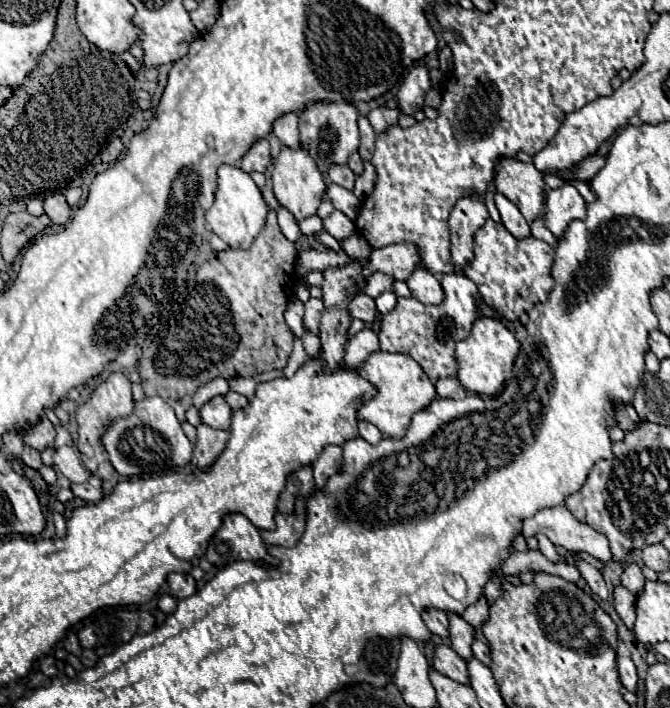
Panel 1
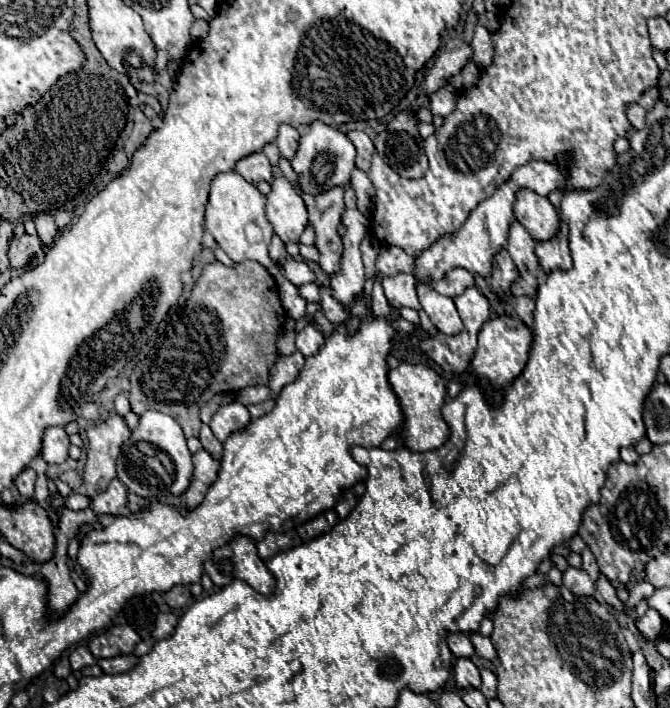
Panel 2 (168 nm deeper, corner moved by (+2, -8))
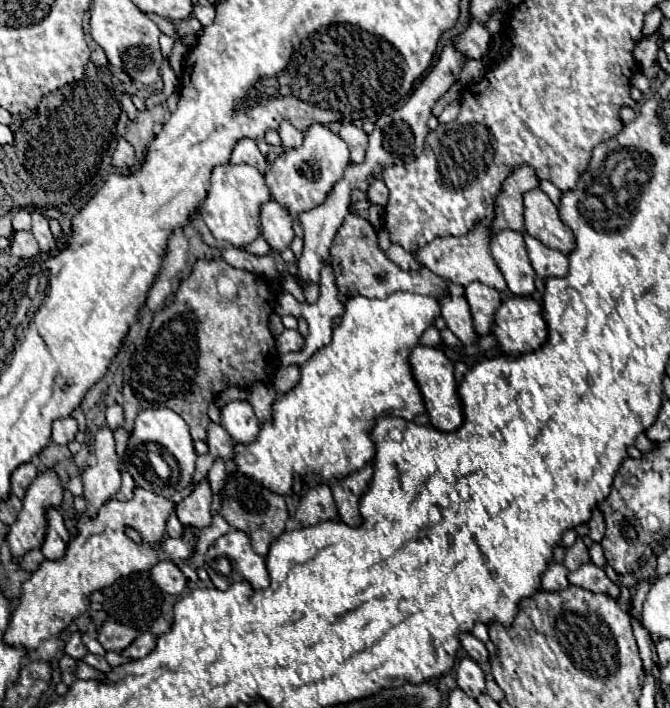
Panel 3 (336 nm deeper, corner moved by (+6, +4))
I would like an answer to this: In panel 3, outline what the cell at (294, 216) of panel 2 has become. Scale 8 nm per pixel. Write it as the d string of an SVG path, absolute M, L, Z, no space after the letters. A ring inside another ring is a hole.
M269 200L261 206L261 236L271 246L271 250L283 252L291 246L291 240L295 236L291 230L293 222L295 218L281 204Z

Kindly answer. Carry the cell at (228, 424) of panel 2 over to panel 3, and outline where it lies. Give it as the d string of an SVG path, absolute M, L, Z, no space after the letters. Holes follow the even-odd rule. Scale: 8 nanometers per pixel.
M245 400L229 402L221 410L221 424L231 434L231 438L241 444L251 444L259 436L259 420L251 404Z

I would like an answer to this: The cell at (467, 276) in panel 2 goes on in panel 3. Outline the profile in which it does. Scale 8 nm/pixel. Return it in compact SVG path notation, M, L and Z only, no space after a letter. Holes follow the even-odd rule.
M349 212L345 216L341 228L337 230L337 234L333 238L329 264L333 266L333 276L335 276L335 284L337 284L337 290L339 290L341 304L345 304L351 296L357 296L357 294L363 294L367 298L383 298L383 296L389 296L389 294L401 290L401 292L435 296L435 294L441 294L443 290L449 288L449 282L435 276L427 268L411 274L411 272L401 270L399 266L395 266L385 256L385 252L381 250L377 232L371 226L371 222L363 216L359 216L359 214L353 214L353 212Z

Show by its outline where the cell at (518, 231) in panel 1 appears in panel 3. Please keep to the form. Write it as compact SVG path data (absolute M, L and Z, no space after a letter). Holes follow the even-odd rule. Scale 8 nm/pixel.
M501 230L495 236L495 244L491 244L491 252L515 296L529 296L535 292L535 270L519 232Z

